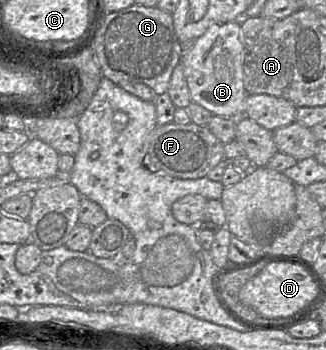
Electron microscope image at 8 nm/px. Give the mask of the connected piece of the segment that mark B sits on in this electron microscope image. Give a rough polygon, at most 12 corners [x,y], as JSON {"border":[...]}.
{"border":[[239,21],[212,24],[185,45],[192,102],[244,116]]}

